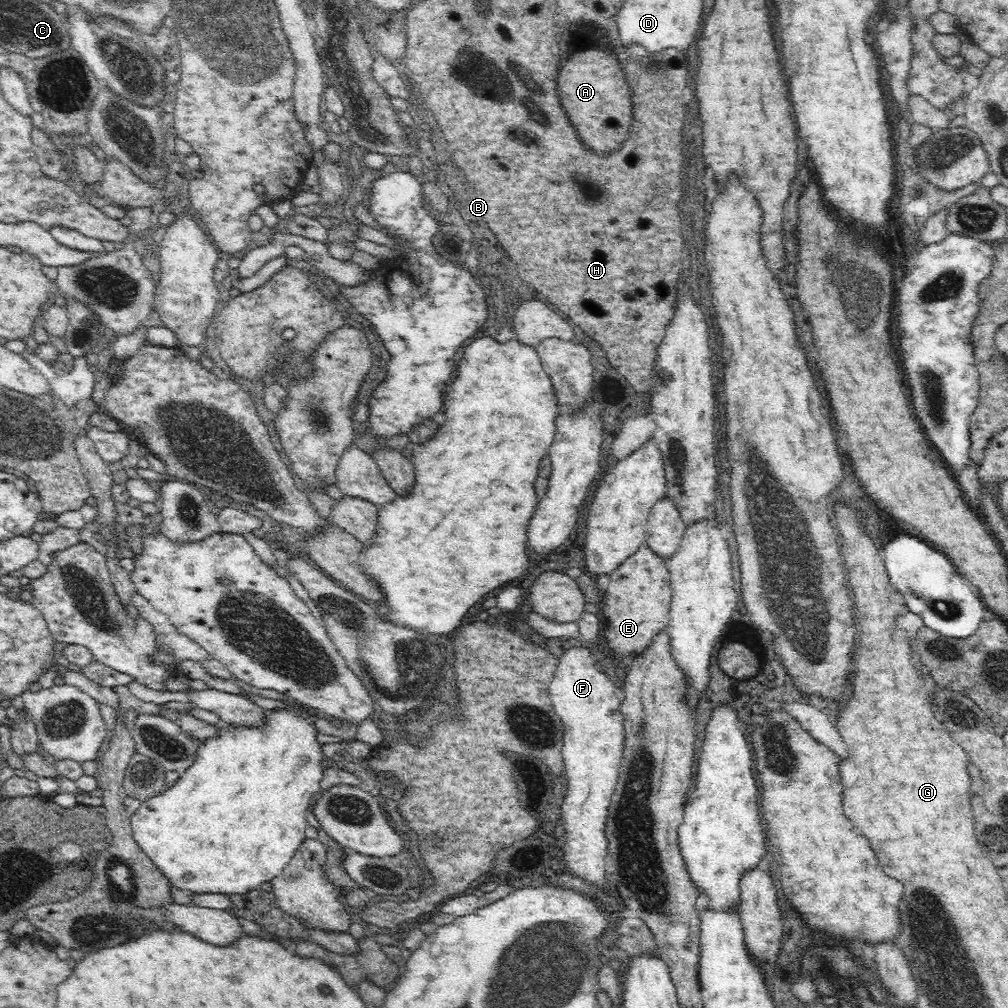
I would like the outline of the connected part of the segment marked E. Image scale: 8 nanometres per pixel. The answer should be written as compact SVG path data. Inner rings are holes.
M642 545L638 552L631 554L609 576L610 584L602 594L599 604L599 615L603 620L603 639L606 645L606 656L611 657L611 662L625 657L629 659L636 654L642 654L654 640L656 634L667 632L667 622L670 610L672 591L670 588L670 573L665 561L661 559L646 545Z

